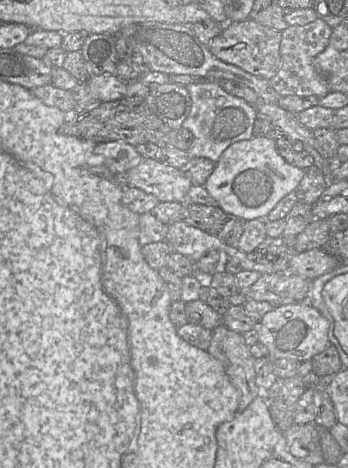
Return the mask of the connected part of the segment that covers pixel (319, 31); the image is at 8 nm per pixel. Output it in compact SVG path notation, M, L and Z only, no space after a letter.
M317 18L306 25L288 26L281 32L280 68L276 75L269 79L269 83L280 96L322 98L330 92L326 79L314 65L314 59L328 46L332 30L326 22Z

